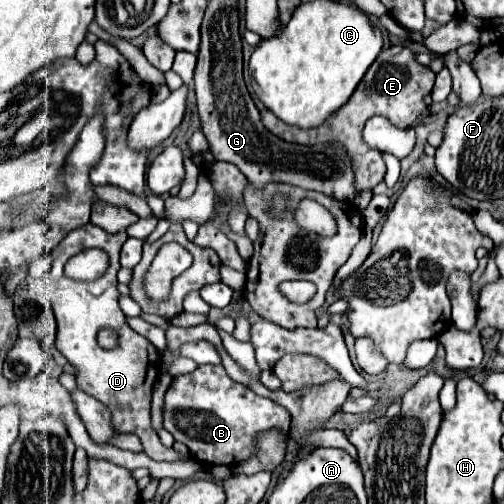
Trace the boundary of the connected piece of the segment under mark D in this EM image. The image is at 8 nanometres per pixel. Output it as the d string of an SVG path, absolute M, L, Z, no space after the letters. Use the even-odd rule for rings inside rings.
M84 224L78 230L72 230L54 250L54 264L48 274L52 278L54 296L52 296L52 308L58 322L58 336L56 336L56 348L60 350L66 360L78 368L78 388L96 400L104 402L112 410L112 424L118 432L132 432L144 442L144 452L150 458L166 458L168 462L182 460L182 456L174 448L166 448L156 430L150 424L150 398L152 388L158 380L158 368L160 368L160 352L152 342L138 332L134 332L126 324L126 316L118 306L118 290L116 290L116 272L120 270L120 248L126 242L128 234L108 234L106 230ZM86 248L100 248L108 252L110 268L104 276L98 280L78 281L64 276L64 264L74 254L86 250ZM100 328L110 328L120 336L120 344L114 350L104 350L96 342L96 334Z

